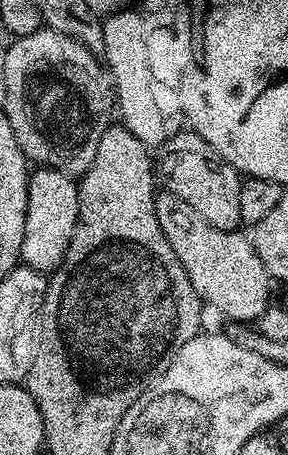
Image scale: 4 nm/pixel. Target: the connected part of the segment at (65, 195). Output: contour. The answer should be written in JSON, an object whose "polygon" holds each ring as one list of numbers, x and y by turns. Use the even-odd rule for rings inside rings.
{"polygon":[[48,166,30,171,27,180,27,211,25,212,25,240,21,240,19,257,22,265,54,272,69,252,69,240,73,240,79,215,79,188,70,174,62,174]]}

